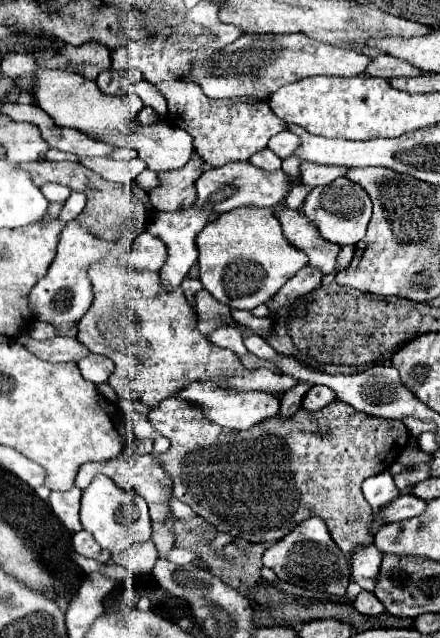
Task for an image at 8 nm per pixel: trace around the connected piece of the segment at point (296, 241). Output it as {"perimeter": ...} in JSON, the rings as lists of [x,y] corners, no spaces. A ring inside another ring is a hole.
{"perimeter":[[[282,207],[276,211],[276,215],[282,223],[284,237],[288,239],[288,243],[308,255],[308,265],[320,269],[324,275],[336,269],[338,265],[336,257],[340,253],[340,245],[322,239],[316,225],[310,223],[300,209]]]}

